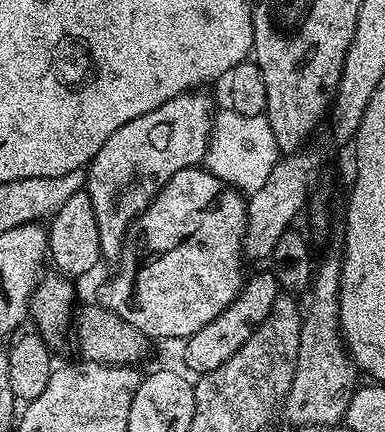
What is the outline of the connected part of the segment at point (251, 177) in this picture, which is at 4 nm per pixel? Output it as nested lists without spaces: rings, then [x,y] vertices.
[[[228,107],[222,109],[222,113],[218,112],[213,119],[213,134],[209,136],[209,150],[205,153],[204,168],[208,169],[211,175],[218,177],[223,184],[240,189],[242,194],[248,195],[259,191],[267,175],[271,175],[271,167],[275,167],[275,163],[279,160],[277,140],[271,131],[271,123],[264,115],[248,117],[239,115],[234,109]]]

